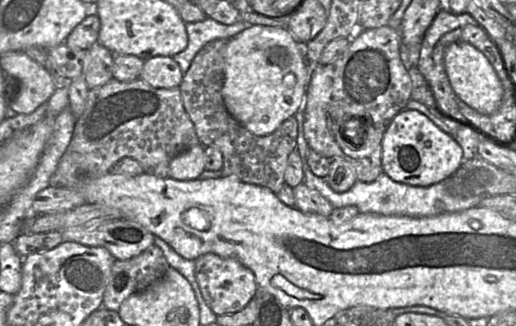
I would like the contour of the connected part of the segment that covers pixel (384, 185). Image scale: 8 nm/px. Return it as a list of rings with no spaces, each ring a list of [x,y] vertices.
[[[307,159],[302,165],[304,183],[310,188],[318,191],[325,197],[334,208],[355,206],[359,213],[370,213],[384,216],[408,216],[408,217],[430,217],[442,213],[454,213],[479,206],[483,197],[461,197],[451,195],[444,181],[428,187],[411,186],[393,181],[386,174],[381,173],[377,179],[370,183],[359,180],[346,192],[336,193],[331,189],[325,179],[317,177],[308,167]]]

